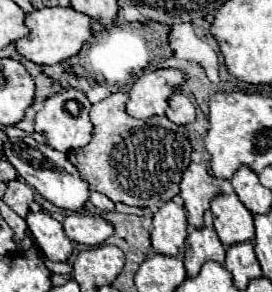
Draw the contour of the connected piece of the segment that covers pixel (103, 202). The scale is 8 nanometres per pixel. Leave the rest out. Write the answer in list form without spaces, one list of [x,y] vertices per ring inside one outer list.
[[[91,191],[91,195],[89,195],[89,203],[93,203],[93,205],[95,205],[97,209],[101,209],[101,211],[113,211],[113,209],[115,209],[113,201],[111,201],[109,197],[97,193],[97,191]]]

